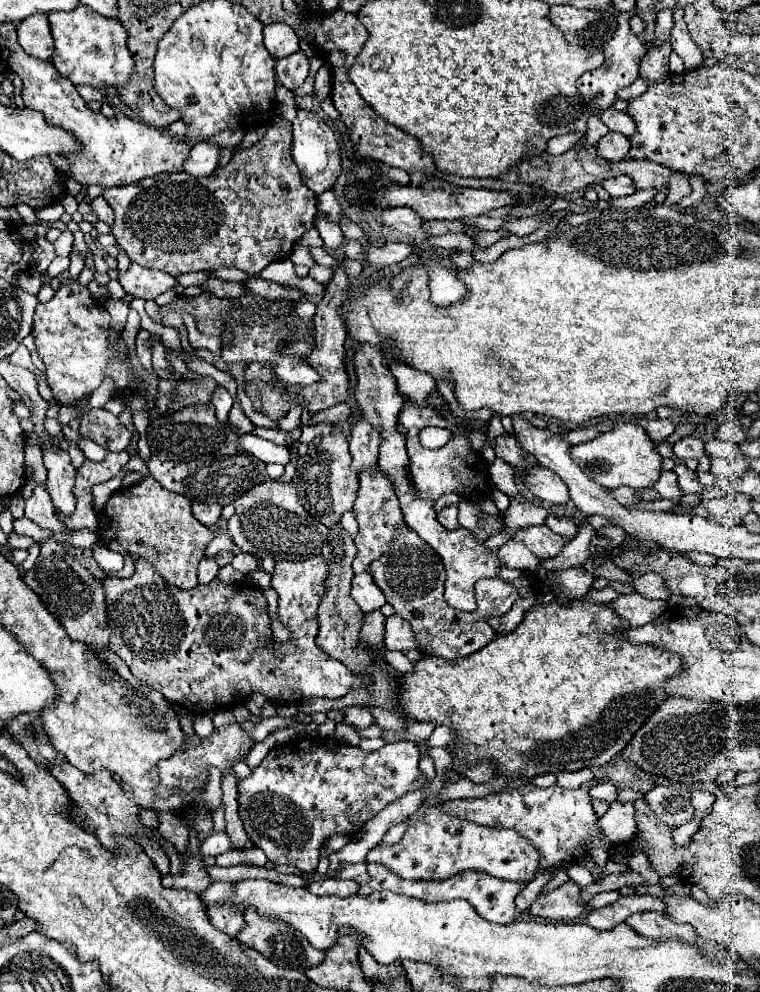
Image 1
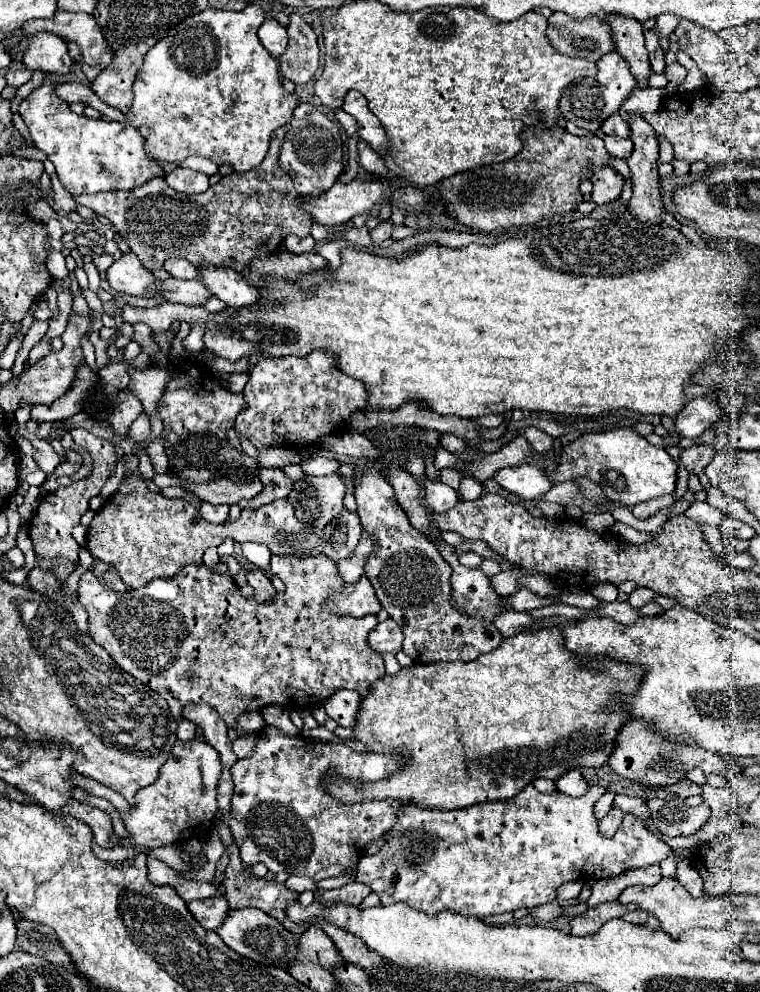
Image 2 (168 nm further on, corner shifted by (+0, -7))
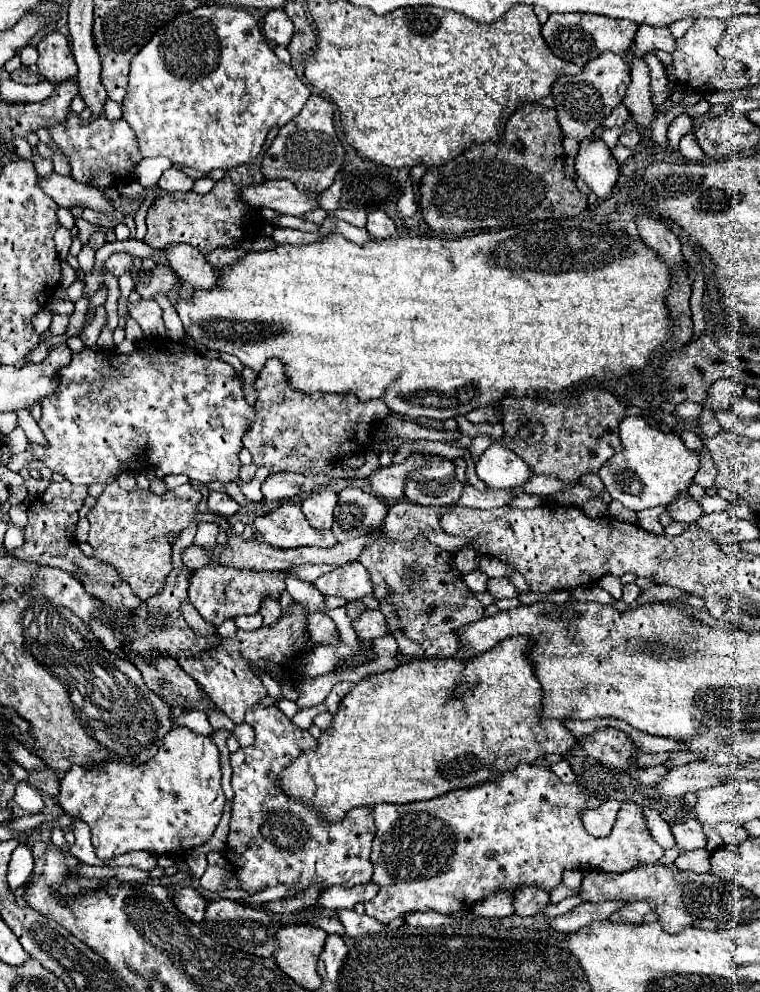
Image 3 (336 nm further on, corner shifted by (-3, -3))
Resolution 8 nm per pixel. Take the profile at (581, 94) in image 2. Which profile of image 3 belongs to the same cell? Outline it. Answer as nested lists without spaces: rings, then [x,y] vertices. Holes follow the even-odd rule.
[[[604,52],[596,60],[590,60],[580,74],[574,76],[558,76],[552,88],[554,110],[558,114],[558,124],[566,138],[588,138],[594,132],[586,132],[586,124],[592,128],[600,126],[602,120],[618,106],[626,94],[626,86],[630,84],[630,64],[612,52]]]

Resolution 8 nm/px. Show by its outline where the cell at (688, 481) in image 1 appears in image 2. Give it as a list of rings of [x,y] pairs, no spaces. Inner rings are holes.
[[[709,486],[709,488],[705,488],[705,492],[707,492],[707,502],[709,502],[711,506],[719,508],[723,514],[729,514],[729,498],[727,498],[721,490]]]

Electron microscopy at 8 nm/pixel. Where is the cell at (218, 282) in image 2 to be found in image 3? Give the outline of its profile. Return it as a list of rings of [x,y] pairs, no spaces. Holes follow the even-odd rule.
[[[174,244],[166,246],[170,268],[182,278],[182,282],[190,284],[194,290],[210,290],[218,284],[218,272],[212,268],[206,258],[190,244]]]

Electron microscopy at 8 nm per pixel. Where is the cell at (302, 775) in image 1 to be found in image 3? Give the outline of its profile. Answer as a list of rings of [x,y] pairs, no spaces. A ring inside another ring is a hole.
[[[252,706],[246,712],[246,724],[256,732],[250,748],[230,754],[234,804],[230,834],[224,856],[234,866],[240,890],[256,894],[276,884],[292,884],[296,892],[308,886],[358,886],[370,882],[370,844],[374,838],[374,820],[370,806],[352,808],[342,822],[328,824],[312,808],[278,790],[278,774],[304,750],[316,748],[316,738],[296,728],[278,706]]]

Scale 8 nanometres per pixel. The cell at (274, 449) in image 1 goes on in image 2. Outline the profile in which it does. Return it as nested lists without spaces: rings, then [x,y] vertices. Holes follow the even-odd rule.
[[[313,454],[311,460],[303,460],[301,468],[305,474],[313,474],[313,476],[327,476],[337,472],[341,466],[341,462],[333,460],[333,458],[323,458],[321,454]]]

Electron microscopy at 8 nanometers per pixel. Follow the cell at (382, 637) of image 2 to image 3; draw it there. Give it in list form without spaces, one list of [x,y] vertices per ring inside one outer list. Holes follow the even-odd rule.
[[[366,608],[366,614],[362,614],[362,618],[358,618],[358,622],[352,622],[352,628],[356,630],[360,640],[368,640],[368,642],[372,638],[384,636],[388,632],[388,626],[386,626],[382,612],[370,610],[370,608]]]

